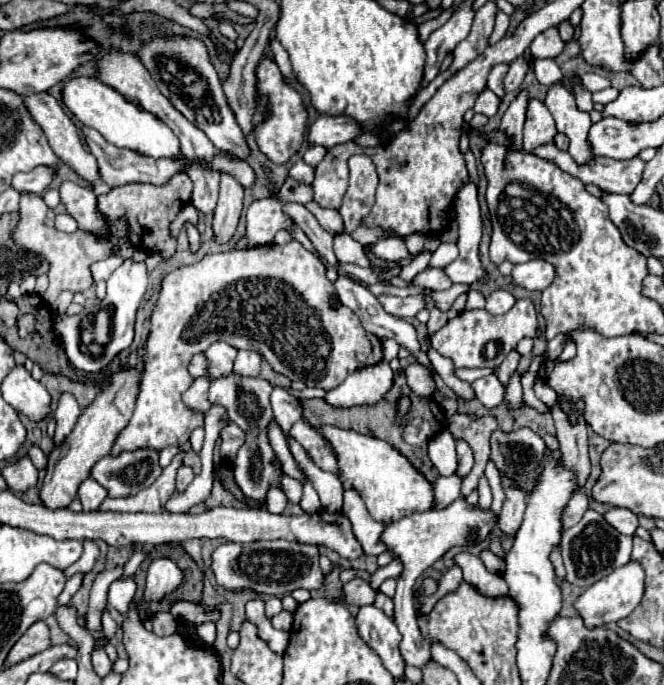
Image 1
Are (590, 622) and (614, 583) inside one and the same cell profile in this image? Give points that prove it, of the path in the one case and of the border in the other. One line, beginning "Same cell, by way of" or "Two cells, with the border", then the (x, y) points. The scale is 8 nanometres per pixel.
Same cell, by way of (594, 600)

